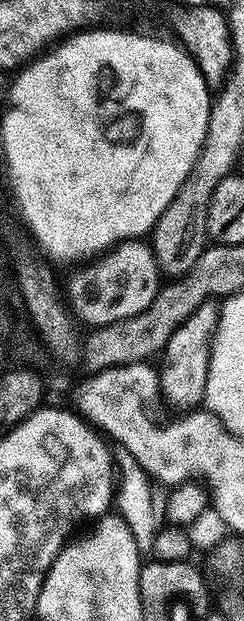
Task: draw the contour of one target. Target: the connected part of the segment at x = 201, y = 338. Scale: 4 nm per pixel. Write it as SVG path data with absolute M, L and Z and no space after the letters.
M212 302L201 306L173 338L169 338L169 346L161 353L163 368L158 369L159 385L163 388L163 398L168 405L175 407L179 414L194 412L206 401L209 386L209 366L211 365L211 351L215 345L215 335L219 329L218 303Z

